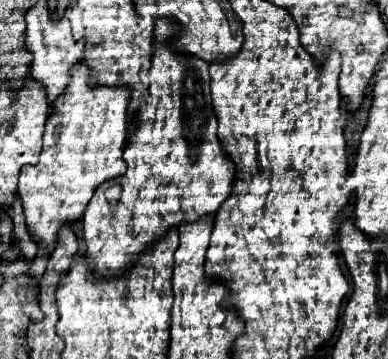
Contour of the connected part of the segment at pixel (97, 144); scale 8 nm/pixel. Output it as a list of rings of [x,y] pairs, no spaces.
[[[84,61],[72,67],[70,85],[64,89],[66,93],[50,107],[40,161],[20,171],[18,193],[28,231],[34,241],[48,245],[48,253],[54,249],[58,229],[82,217],[96,187],[126,173],[122,153],[128,137],[130,87],[94,87],[90,85],[90,77],[92,71]]]

